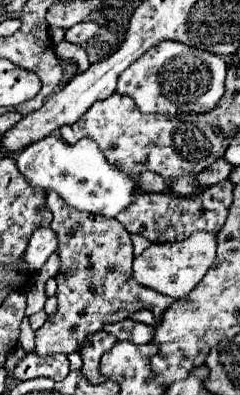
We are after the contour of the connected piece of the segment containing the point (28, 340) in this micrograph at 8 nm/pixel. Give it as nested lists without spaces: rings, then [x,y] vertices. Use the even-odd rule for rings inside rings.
[[[24,317],[22,321],[22,335],[20,335],[20,347],[26,351],[26,353],[34,353],[34,331],[30,329],[30,323],[28,323],[28,317]]]

